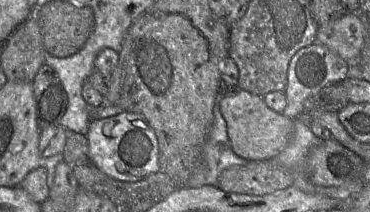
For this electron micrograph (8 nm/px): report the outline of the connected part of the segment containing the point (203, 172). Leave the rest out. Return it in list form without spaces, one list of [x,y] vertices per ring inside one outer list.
[[[218,95],[213,110],[214,124],[204,146],[205,166],[188,179],[186,187],[216,186],[222,171],[232,166],[245,165],[249,161],[238,156],[231,148],[227,124],[220,111],[220,99]]]

